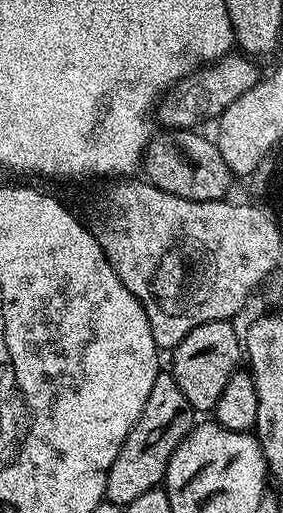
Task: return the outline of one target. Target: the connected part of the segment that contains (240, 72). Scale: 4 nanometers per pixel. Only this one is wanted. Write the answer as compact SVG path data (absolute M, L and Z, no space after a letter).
M232 51L225 57L212 61L210 65L204 65L196 73L190 73L188 77L183 77L179 82L161 98L158 106L158 116L163 116L163 121L172 130L188 129L198 126L198 121L218 119L227 110L229 103L241 99L245 91L249 91L259 80L261 72L252 58L239 51Z

